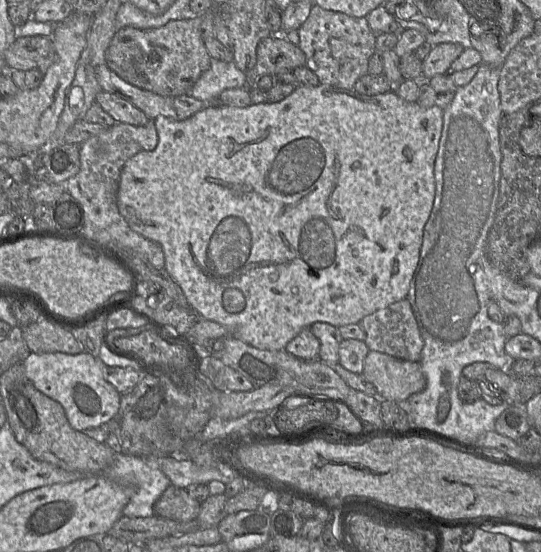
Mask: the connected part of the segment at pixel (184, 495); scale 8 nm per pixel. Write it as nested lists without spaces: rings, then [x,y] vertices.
[[[169,485],[154,504],[154,513],[163,518],[189,522],[196,520],[201,504],[194,499],[188,489]]]

